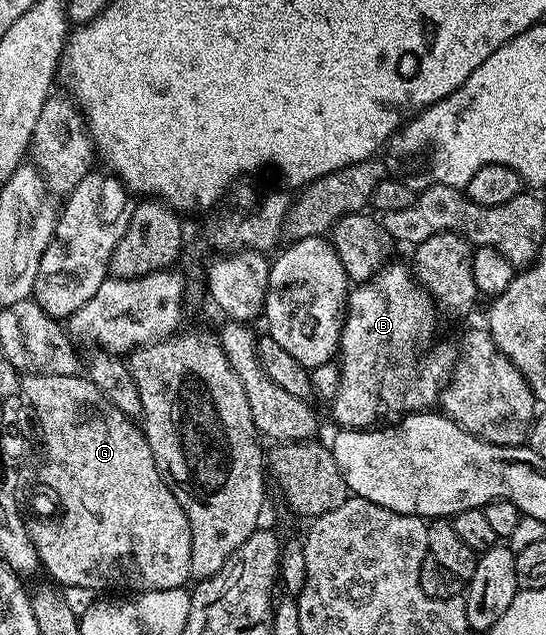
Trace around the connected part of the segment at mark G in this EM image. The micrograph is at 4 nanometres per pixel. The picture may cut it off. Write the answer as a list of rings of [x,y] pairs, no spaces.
[[[29,373],[21,381],[21,397],[24,402],[31,404],[35,417],[39,420],[39,429],[43,432],[41,448],[49,451],[51,461],[55,461],[55,469],[51,469],[51,485],[59,489],[59,497],[63,497],[63,505],[71,509],[63,521],[51,521],[48,525],[39,525],[37,533],[32,535],[31,541],[39,556],[39,563],[44,573],[56,586],[71,589],[123,589],[119,591],[146,591],[148,589],[181,589],[192,580],[191,576],[191,532],[189,519],[177,503],[177,495],[169,491],[165,479],[161,479],[161,471],[157,471],[157,463],[153,459],[153,451],[149,447],[142,428],[132,418],[127,417],[88,380],[86,376],[76,375],[41,375]]]

